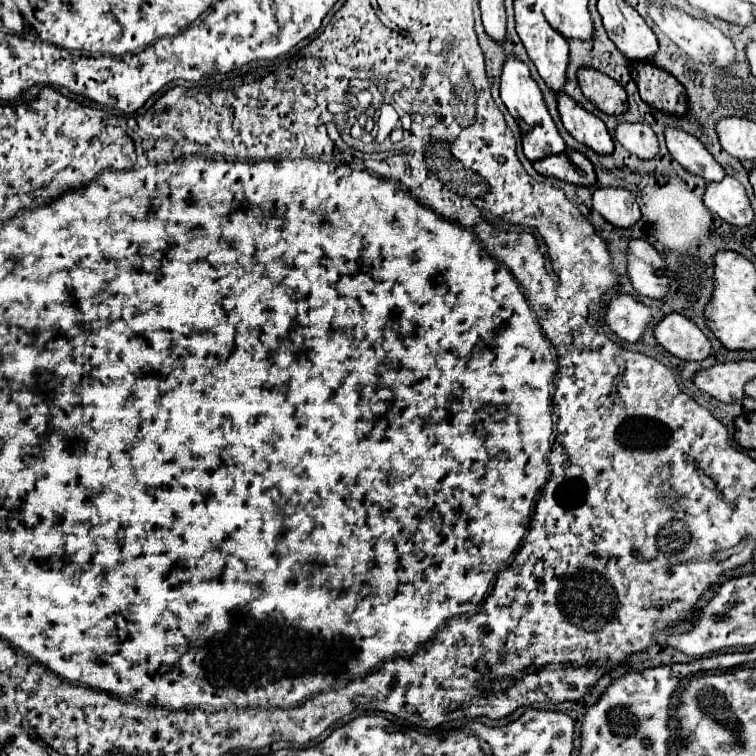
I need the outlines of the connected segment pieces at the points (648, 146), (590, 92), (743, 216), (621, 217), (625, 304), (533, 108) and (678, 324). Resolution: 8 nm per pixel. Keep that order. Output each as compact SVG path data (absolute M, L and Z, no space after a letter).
M619 124L615 140L641 160L653 160L659 154L659 142L649 124Z
M583 68L579 72L579 86L587 100L591 100L601 112L609 116L621 116L627 112L627 94L603 72Z
M725 176L721 184L707 184L703 202L713 214L717 214L721 220L725 220L731 226L753 224L755 216L749 198L745 194L745 188L733 176Z
M597 186L593 190L593 208L615 228L631 228L641 220L635 196L623 188Z
M621 294L611 300L605 322L619 338L635 344L643 338L643 332L651 322L651 310L633 296Z
M507 58L505 66L503 66L503 74L501 74L501 100L507 106L507 110L511 112L511 116L515 118L521 136L523 136L523 152L531 162L543 160L547 156L555 156L565 152L565 142L559 136L553 118L547 110L547 104L543 100L543 94L537 86L537 82L531 78L529 68L517 60L517 58Z
M667 314L655 326L657 342L673 356L687 362L701 362L711 356L711 342L695 322L681 314Z

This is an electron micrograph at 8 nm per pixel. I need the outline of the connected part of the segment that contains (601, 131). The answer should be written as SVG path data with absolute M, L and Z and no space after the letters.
M559 92L557 102L559 102L561 122L563 122L565 130L577 142L585 144L587 148L591 148L597 154L613 154L615 142L613 142L611 134L607 132L605 124L597 116L593 116L591 112L585 112L577 104L573 104L573 100L569 100L569 96L565 96L563 92Z

